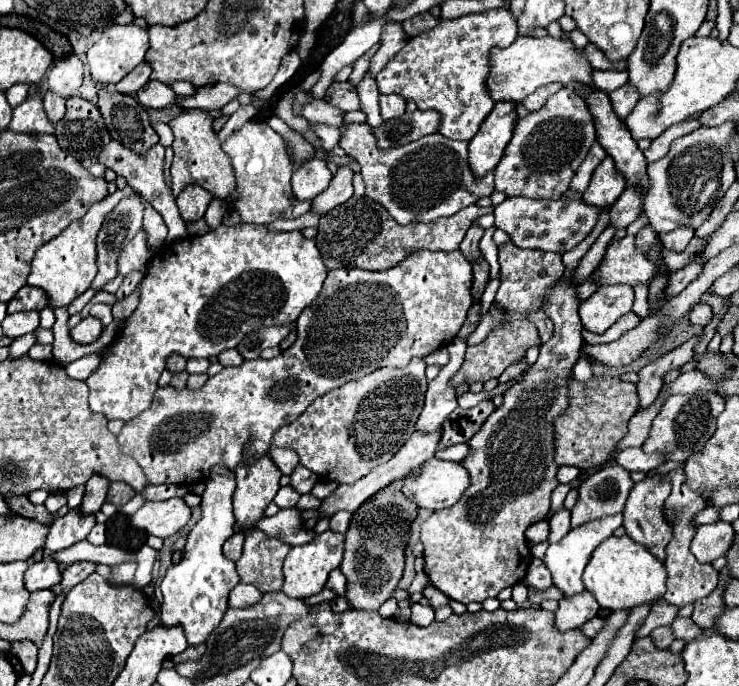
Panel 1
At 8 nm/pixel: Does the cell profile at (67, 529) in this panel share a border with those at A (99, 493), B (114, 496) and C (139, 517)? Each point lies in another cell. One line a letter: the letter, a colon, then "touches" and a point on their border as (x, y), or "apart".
A: touches (83, 516)
B: apart
C: apart

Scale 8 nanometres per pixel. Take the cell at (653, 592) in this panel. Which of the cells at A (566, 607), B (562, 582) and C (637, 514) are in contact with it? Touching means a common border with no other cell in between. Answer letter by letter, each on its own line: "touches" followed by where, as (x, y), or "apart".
A: touches (594, 597)
B: touches (589, 559)
C: touches (646, 548)

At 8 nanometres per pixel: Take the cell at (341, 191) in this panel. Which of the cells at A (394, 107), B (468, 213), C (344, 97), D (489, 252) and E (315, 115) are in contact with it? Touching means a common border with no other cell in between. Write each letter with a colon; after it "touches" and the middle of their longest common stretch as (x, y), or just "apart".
A: apart
B: touches (337, 205)
C: apart
D: apart
E: apart

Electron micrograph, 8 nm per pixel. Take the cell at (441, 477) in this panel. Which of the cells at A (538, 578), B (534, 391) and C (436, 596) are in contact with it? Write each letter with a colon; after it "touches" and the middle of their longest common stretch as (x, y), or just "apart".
A: apart
B: touches (462, 492)
C: apart

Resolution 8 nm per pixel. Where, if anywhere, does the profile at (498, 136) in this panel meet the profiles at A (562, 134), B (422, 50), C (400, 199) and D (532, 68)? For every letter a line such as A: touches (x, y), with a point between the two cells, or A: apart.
A: touches (506, 144)
B: touches (482, 122)
C: touches (471, 167)
D: touches (506, 100)

